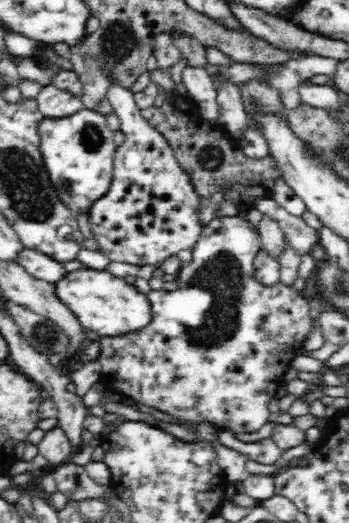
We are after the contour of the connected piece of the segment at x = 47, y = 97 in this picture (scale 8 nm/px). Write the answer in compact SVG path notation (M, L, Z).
M50 84L42 86L37 98L44 117L70 115L83 107L80 94Z

